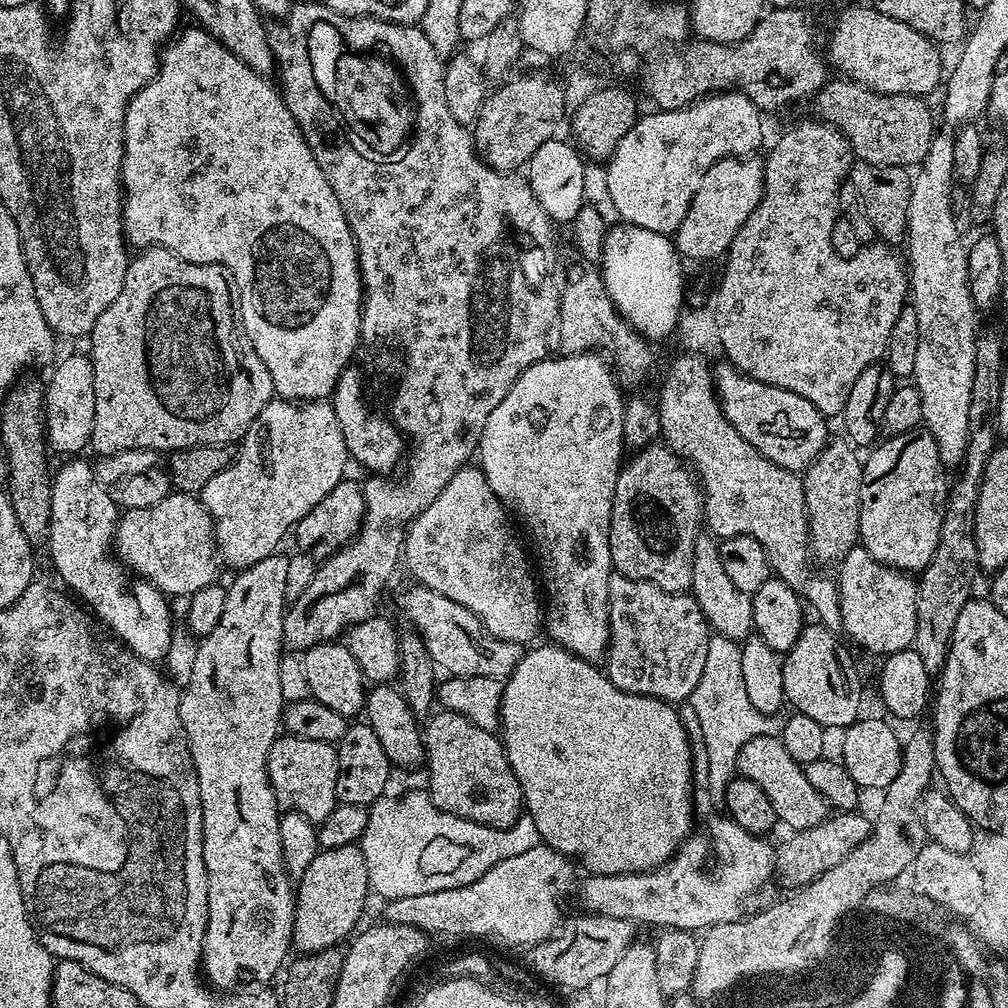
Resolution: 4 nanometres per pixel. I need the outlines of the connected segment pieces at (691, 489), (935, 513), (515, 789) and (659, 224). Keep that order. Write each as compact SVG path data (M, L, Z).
M653 442L633 456L616 476L608 539L612 568L619 575L654 582L667 592L688 592L692 587L694 542L702 528L703 491L689 465L663 443Z
M927 430L903 432L877 443L863 461L860 491L860 544L878 562L900 572L919 574L934 558L948 509L946 465Z
M447 710L437 711L427 723L423 725L422 731L426 769L428 768L426 788L432 801L443 812L463 816L465 820L473 820L479 824L491 824L497 828L509 828L515 824L525 807L524 791L504 752L503 739L497 733L482 730L482 726L474 726L474 722L462 718L462 714L454 714Z
M725 90L715 94L709 94L699 100L693 100L687 108L674 108L671 110L655 110L649 116L641 115L637 119L636 125L630 129L622 138L622 142L618 142L618 146L613 150L610 159L607 161L606 169L609 176L609 186L611 199L614 202L615 209L618 210L621 221L628 224L634 224L644 230L654 230L655 232L663 232L665 234L675 233L676 227L682 222L682 218L686 218L686 210L690 206L690 202L694 198L694 194L698 190L698 182L702 182L702 174L705 165L695 164L694 161L688 160L691 156L708 156L707 158L723 158L725 156L747 157L760 143L764 140L764 124L760 107L753 102L745 92L739 90Z

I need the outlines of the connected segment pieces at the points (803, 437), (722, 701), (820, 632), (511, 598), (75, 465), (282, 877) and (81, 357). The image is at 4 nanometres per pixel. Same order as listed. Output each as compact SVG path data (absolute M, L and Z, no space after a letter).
M721 362L714 368L714 387L730 426L758 450L770 462L782 466L786 470L800 474L812 465L820 451L830 443L828 424L825 413L814 406L814 402L806 402L802 394L794 394L790 390L782 390L778 386L770 386L743 372L727 362Z
M720 633L711 635L707 644L706 665L697 686L688 699L700 728L706 752L706 792L716 806L723 805L726 786L737 771L737 758L741 748L751 738L775 735L778 726L765 713L754 708L747 697L742 679L741 647Z
M819 622L805 623L803 630L798 634L798 642L789 652L782 656L782 686L784 699L789 705L793 704L795 711L821 724L825 730L837 728L843 730L861 715L860 712L860 676L856 673L856 664L852 656L844 652L840 656L840 648L836 645L837 633L831 632Z
M479 466L459 468L446 482L442 494L426 506L408 526L404 538L403 559L406 568L416 575L415 579L424 587L438 594L446 594L458 606L466 606L484 624L484 629L494 638L527 645L542 632L542 592L538 587L538 576L532 573L532 564L512 529L513 521L504 503L490 490L483 470Z
M84 458L69 459L72 461L69 464L62 465L57 472L55 469L52 476L50 534L48 535L46 552L52 555L53 566L56 567L57 574L64 579L65 585L63 584L63 587L69 593L79 597L91 609L94 616L94 611L96 611L97 617L95 616L95 619L111 635L115 636L117 640L121 640L138 658L149 662L163 661L174 637L172 612L168 609L169 601L164 593L159 592L147 580L133 578L130 575L129 569L125 568L119 559L113 555L114 537L118 523L118 506L110 498L110 494L106 494L106 490L98 482L95 467L91 463L87 464L86 461L80 459Z
M273 554L262 558L262 562L254 562L243 570L235 573L232 585L227 585L225 605L218 624L199 641L197 658L194 661L194 670L191 671L190 682L180 693L180 717L182 726L186 730L188 749L192 755L192 765L198 778L198 790L202 798L202 826L204 827L204 841L202 854L204 855L204 870L208 873L208 929L204 935L204 954L202 957L202 972L209 985L220 990L232 990L243 976L253 976L256 982L268 982L276 971L281 971L280 963L287 961L288 948L293 947L292 924L296 921L296 897L294 884L284 868L284 855L282 854L282 838L280 837L280 818L282 809L276 802L276 792L268 780L268 755L274 742L282 732L282 717L286 701L282 698L282 682L278 682L278 666L280 658L285 651L284 642L284 614L286 611L286 574L288 573L289 557L287 555Z
M71 354L46 380L44 390L44 430L53 449L68 454L80 454L92 442L94 430L94 366L84 354Z

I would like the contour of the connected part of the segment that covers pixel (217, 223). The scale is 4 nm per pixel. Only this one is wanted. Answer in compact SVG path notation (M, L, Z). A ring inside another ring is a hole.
M186 28L163 49L156 76L149 84L142 86L142 90L138 90L126 110L120 182L124 190L124 234L127 243L136 250L153 246L175 249L176 240L180 240L178 251L181 256L194 258L198 264L226 266L236 283L236 294L240 301L240 323L243 324L244 333L248 335L258 358L262 358L262 362L266 362L266 370L270 370L273 393L279 399L293 402L324 400L331 397L342 370L353 363L352 355L355 354L356 347L361 347L362 344L360 310L364 307L364 283L360 280L360 259L352 227L349 226L346 214L322 166L318 166L294 114L290 114L277 85L269 77L250 70L246 62L234 58L234 54L230 54L230 50L222 46L222 42L215 40L203 28Z

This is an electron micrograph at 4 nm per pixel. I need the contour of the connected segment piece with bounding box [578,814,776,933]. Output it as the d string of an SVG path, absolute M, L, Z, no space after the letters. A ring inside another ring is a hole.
M719 814L708 824L708 840L704 836L696 836L697 834L689 835L688 839L684 841L676 850L675 856L667 860L665 864L661 864L659 868L645 870L642 872L619 872L613 876L597 876L595 874L585 875L585 880L578 884L578 892L580 888L580 904L585 913L595 914L597 916L613 916L614 918L622 918L623 920L634 920L641 925L657 924L657 929L667 930L669 928L685 928L690 933L695 933L699 930L708 929L718 923L730 923L741 919L749 911L748 903L771 882L772 876L774 880L774 873L776 872L776 853L773 845L768 845L769 842L765 837L755 836L746 830L742 830L742 826L738 826L738 822L728 819L727 815Z

